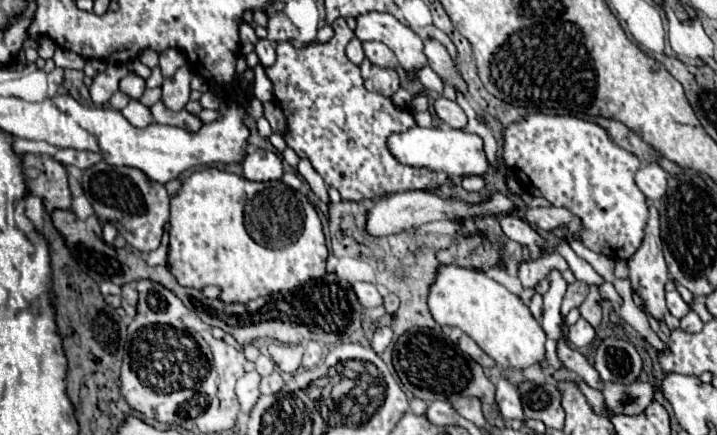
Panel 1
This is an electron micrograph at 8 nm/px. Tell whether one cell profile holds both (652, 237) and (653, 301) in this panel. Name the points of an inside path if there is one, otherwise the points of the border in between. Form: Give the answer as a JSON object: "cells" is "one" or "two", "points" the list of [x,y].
{"cells":"one","points":[[652,300]]}

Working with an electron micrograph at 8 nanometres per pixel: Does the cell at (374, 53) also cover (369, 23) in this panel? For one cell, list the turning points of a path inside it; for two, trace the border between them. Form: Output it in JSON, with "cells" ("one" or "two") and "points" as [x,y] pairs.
{"cells":"two","points":[[362,42],[383,42],[396,55],[396,58],[398,59],[399,63]]}

